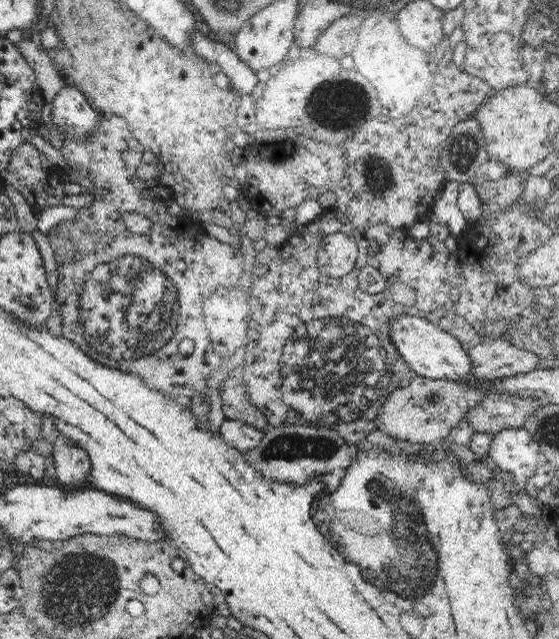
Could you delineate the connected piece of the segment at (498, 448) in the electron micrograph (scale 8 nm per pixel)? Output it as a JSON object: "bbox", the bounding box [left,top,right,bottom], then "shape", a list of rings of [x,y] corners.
{"bbox":[487,427,543,482],"shape":[[[517,427],[502,430],[494,435],[487,457],[495,462],[500,473],[511,473],[514,478],[517,478],[516,482],[523,482],[535,474],[543,456],[540,454],[540,446],[534,436],[524,427]]]}

